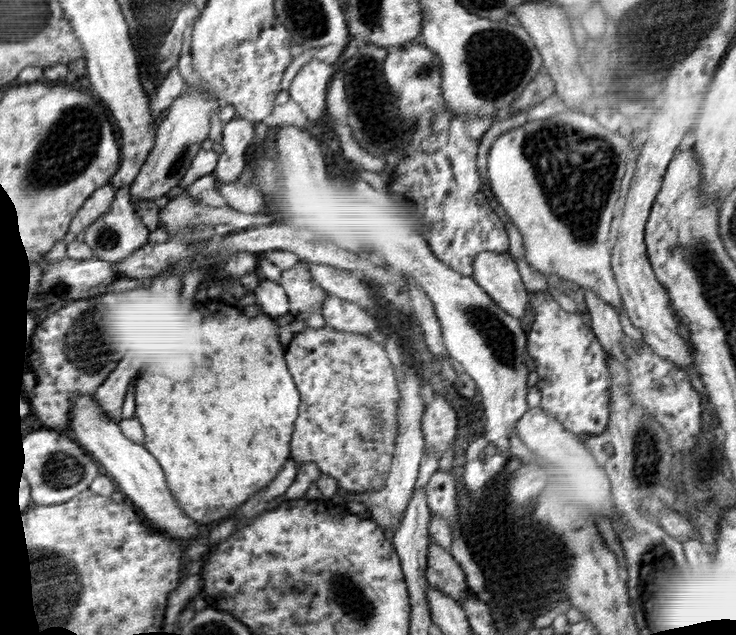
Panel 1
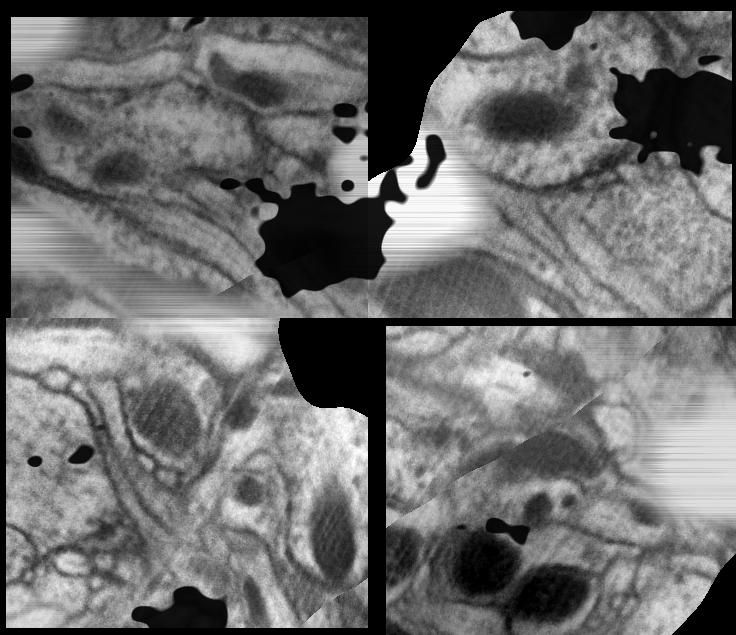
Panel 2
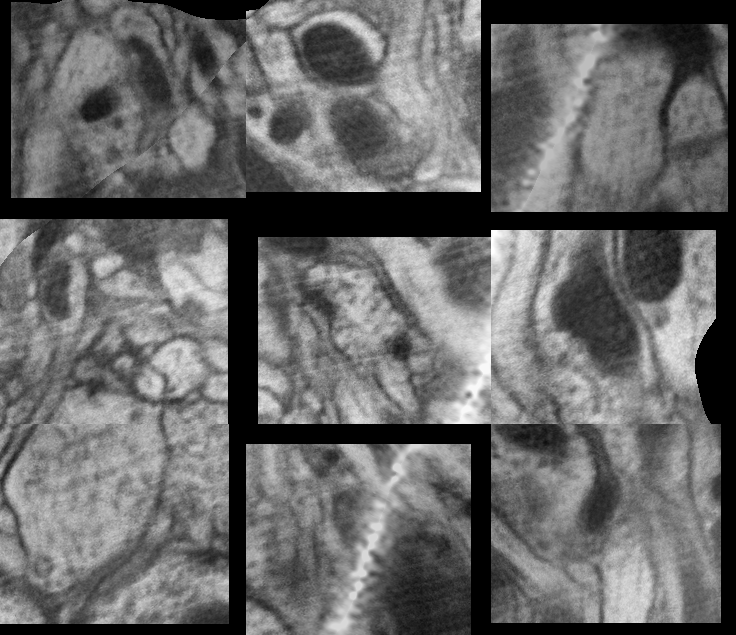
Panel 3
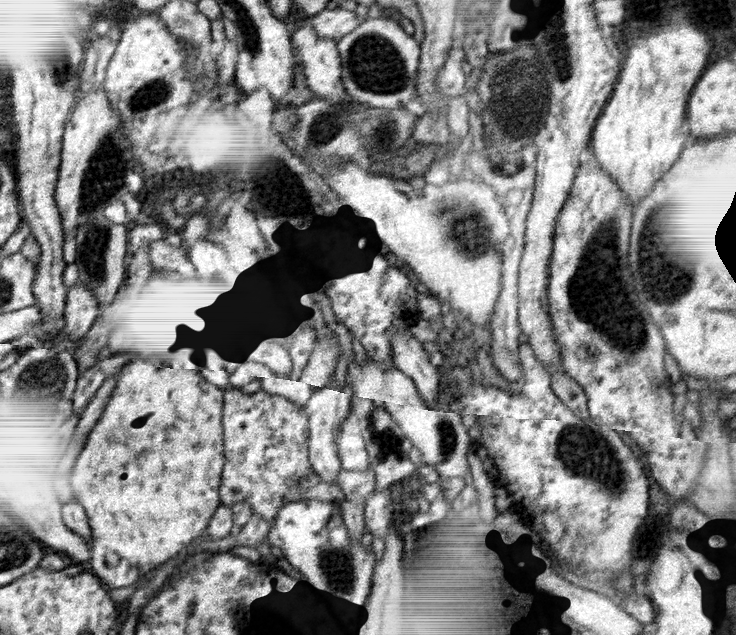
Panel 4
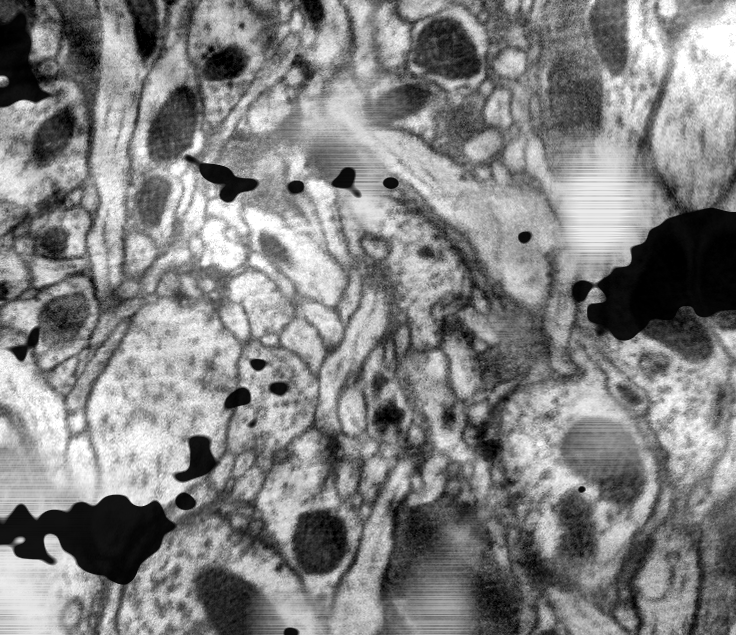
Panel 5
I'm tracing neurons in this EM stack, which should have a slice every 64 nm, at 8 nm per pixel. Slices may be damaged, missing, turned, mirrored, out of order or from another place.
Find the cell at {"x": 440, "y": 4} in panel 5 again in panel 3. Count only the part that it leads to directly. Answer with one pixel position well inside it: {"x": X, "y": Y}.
{"x": 284, "y": 13}

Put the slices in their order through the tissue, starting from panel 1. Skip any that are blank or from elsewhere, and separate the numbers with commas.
1, 2, 3, 4, 5

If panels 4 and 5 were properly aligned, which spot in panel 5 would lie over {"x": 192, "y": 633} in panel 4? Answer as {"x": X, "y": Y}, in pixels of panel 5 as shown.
{"x": 171, "y": 609}

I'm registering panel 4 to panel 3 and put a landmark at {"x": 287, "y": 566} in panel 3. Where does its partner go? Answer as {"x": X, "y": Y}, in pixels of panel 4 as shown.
{"x": 337, "y": 554}

